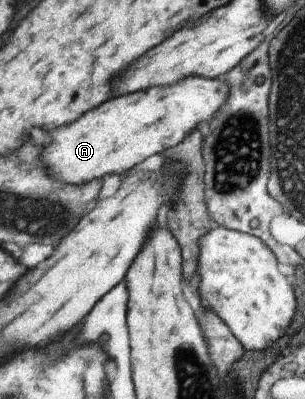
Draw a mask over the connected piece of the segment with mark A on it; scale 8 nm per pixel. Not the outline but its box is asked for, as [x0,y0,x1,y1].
[39,77,230,187]

